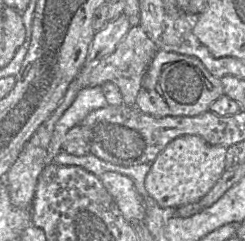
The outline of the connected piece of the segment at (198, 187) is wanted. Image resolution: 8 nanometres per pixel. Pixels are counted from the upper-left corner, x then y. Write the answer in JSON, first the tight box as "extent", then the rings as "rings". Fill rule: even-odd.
{"extent":[145,135,227,208],"rings":[[[196,135],[178,137],[171,141],[151,163],[145,178],[145,189],[163,208],[178,208],[198,202],[226,170],[226,151],[227,148],[211,145]]]}

